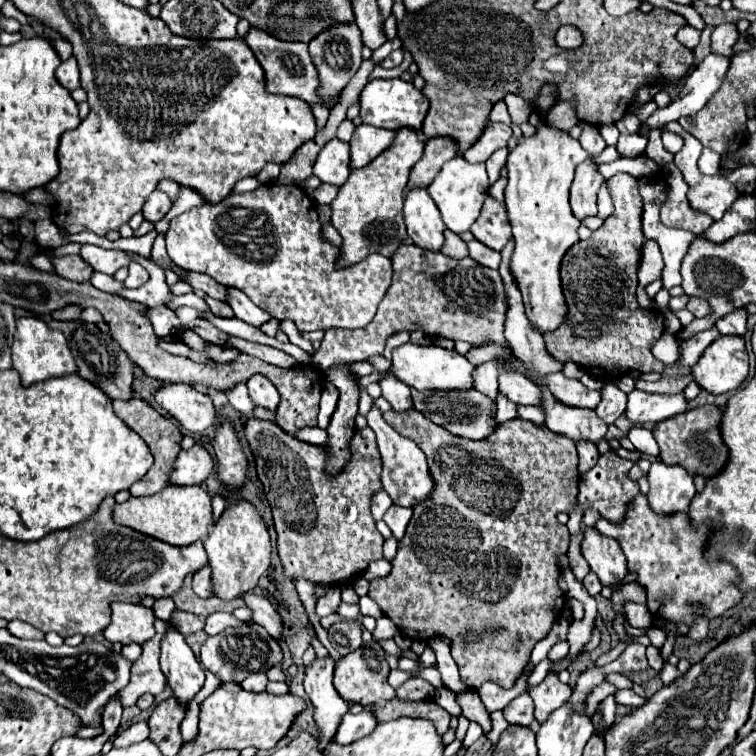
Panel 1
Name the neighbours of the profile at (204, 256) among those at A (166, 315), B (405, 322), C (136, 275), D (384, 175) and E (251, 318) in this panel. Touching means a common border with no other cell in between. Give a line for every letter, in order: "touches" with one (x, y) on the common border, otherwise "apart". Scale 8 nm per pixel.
A: apart
B: touches (377, 306)
C: apart
D: touches (357, 262)
E: touches (251, 300)

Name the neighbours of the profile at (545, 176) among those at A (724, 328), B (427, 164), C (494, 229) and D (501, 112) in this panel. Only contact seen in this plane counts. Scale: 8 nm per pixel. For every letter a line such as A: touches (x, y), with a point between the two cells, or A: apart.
A: apart
B: apart
C: touches (508, 220)
D: apart

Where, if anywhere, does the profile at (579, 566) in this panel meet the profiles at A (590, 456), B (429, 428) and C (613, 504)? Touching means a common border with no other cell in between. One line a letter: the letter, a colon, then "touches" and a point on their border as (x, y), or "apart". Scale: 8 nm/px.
A: apart
B: touches (568, 544)
C: apart

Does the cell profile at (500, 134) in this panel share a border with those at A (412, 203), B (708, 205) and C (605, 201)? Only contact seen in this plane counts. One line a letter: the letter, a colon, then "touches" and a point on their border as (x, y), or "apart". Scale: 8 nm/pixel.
A: apart
B: apart
C: apart

